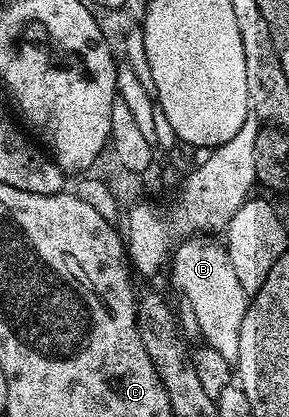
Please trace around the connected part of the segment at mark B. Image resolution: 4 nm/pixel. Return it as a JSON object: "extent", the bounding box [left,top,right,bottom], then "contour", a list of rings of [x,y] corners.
{"extent":[170,237,250,364],"contour":[[[188,237],[185,243],[177,242],[170,256],[172,283],[188,302],[188,311],[200,330],[203,346],[214,349],[228,363],[235,364],[238,357],[238,333],[242,333],[242,317],[250,302],[234,274],[228,248],[223,242],[215,243],[212,237]]]}

